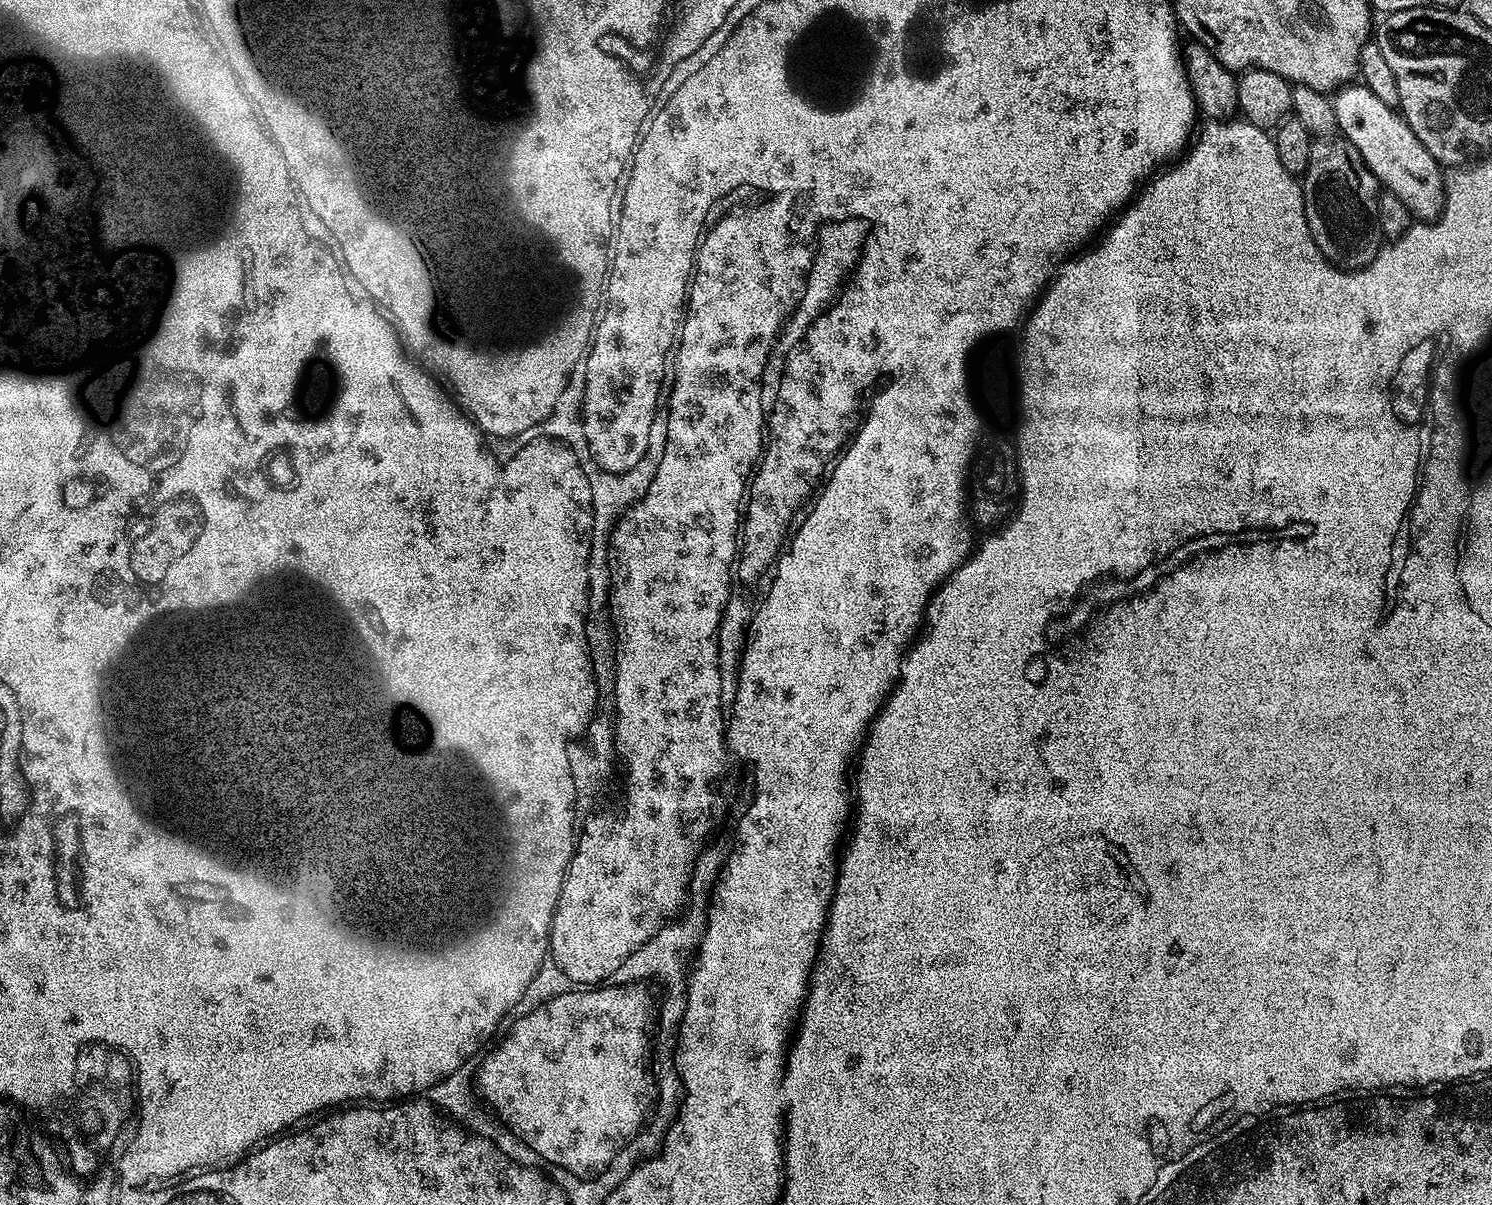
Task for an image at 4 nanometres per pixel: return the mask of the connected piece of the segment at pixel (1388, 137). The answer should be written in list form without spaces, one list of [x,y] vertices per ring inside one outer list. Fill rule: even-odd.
[[[1353,82],[1331,97],[1339,135],[1356,147],[1362,154],[1362,162],[1374,174],[1376,183],[1392,192],[1402,201],[1420,222],[1432,222],[1444,209],[1445,173],[1418,142],[1418,134],[1410,130],[1403,116],[1395,108],[1382,102],[1363,83]]]

